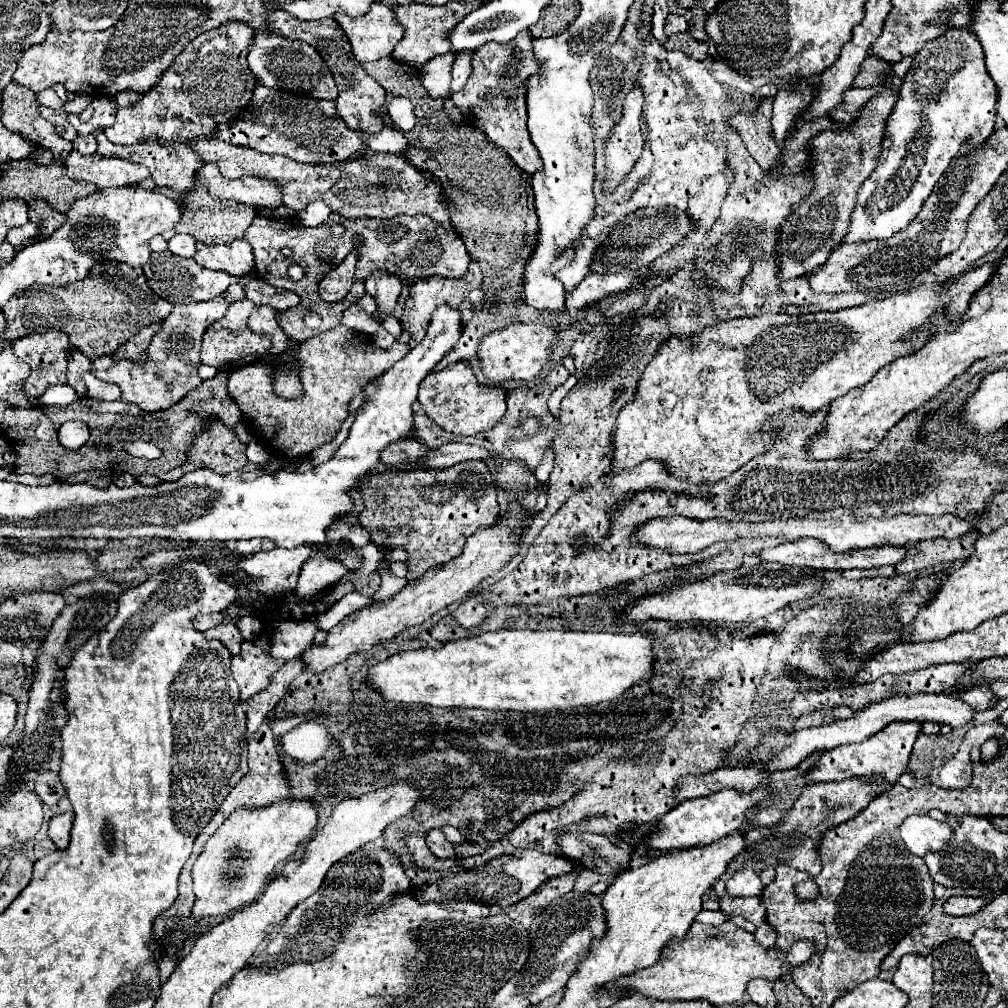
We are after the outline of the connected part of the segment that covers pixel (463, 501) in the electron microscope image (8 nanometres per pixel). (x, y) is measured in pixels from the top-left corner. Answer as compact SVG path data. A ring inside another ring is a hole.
M476 460L444 470L384 470L373 474L370 484L362 490L364 510L358 520L376 546L404 546L408 550L406 578L416 580L428 568L460 556L468 536L478 528L494 526L500 520L496 494L488 466Z

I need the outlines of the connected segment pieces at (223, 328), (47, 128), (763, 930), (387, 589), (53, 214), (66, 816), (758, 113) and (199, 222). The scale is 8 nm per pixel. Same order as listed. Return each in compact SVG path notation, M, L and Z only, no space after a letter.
M248 300L230 304L226 314L220 320L216 320L212 326L208 326L208 330L204 332L204 338L202 338L202 352L200 352L202 364L214 366L216 370L232 370L232 368L242 368L246 364L258 362L264 356L264 352L268 352L270 338L258 336L258 334L250 332L250 328L248 328L248 314L252 310L250 304L252 302L248 302Z
M10 82L2 96L2 122L8 130L30 138L36 144L44 144L54 152L54 162L64 164L64 158L72 150L72 144L58 136L56 128L40 116L40 100L38 94L26 86L18 86L18 82Z
M764 922L764 924L760 924L758 926L758 930L754 932L754 936L756 936L756 940L760 942L760 946L764 948L772 948L774 946L774 940L776 940L776 936L774 936L774 930Z
M384 559L380 570L378 570L382 580L379 589L371 596L375 602L382 602L384 600L390 599L409 583L405 577L398 578L390 574L388 570L388 564L390 563L390 560Z
M40 198L28 202L28 216L38 226L38 240L46 240L58 226L66 222L66 214L54 210L46 200Z
M64 812L64 814L56 814L50 818L48 822L48 836L52 838L52 842L64 850L70 842L70 830L72 830L72 820L74 820L74 812Z
M762 98L756 111L738 112L730 116L728 124L740 134L744 146L752 154L752 158L762 166L762 170L774 166L778 156L778 144L772 138L772 100Z
M196 178L196 190L194 190L192 196L178 194L172 188L162 188L160 192L166 194L166 196L172 196L172 200L184 200L188 204L186 212L182 214L182 220L176 224L174 230L180 232L180 234L190 234L198 242L204 242L204 244L230 244L232 240L242 238L246 228L252 224L252 220L256 216L254 208L248 208L246 204L240 204L240 202L234 202L234 200L212 198L206 192L206 188L202 188L202 180L198 180L198 178Z

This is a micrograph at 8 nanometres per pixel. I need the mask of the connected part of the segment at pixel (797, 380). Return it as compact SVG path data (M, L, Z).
M984 264L962 274L954 282L944 282L938 286L928 280L908 294L898 294L886 300L874 298L864 306L846 308L840 312L798 316L760 314L754 318L746 316L718 322L692 336L672 336L648 362L638 382L638 392L618 416L612 472L632 468L648 458L656 458L664 460L672 468L672 474L682 480L718 482L720 478L726 478L750 458L766 450L770 444L770 434L758 432L766 418L778 416L778 412L786 410L786 406L800 406L808 412L816 412L850 390L864 386L880 368L922 348L930 334L928 318L936 310L946 310L946 318L958 324L958 318L968 308L972 294L990 280L990 272L994 272L994 264Z

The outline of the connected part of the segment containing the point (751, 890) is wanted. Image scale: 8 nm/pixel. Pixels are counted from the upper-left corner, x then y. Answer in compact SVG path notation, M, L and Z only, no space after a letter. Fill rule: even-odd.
M738 870L730 880L726 880L726 892L730 898L742 898L742 896L760 896L762 894L762 882L754 870Z

